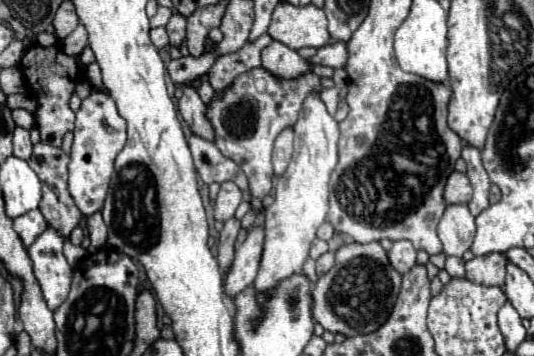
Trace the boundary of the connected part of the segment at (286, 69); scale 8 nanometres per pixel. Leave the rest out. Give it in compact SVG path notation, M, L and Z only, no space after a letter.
M270 43L266 49L262 49L262 67L276 77L288 79L310 71L308 61L284 43Z

